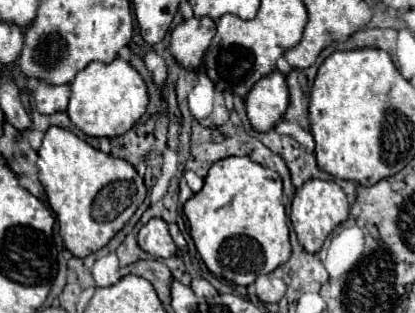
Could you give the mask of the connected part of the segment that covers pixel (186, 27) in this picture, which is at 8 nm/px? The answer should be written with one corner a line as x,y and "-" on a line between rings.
210,17
188,19
180,23
170,35
170,53
184,69
198,69
208,49
212,37
216,33
216,25

